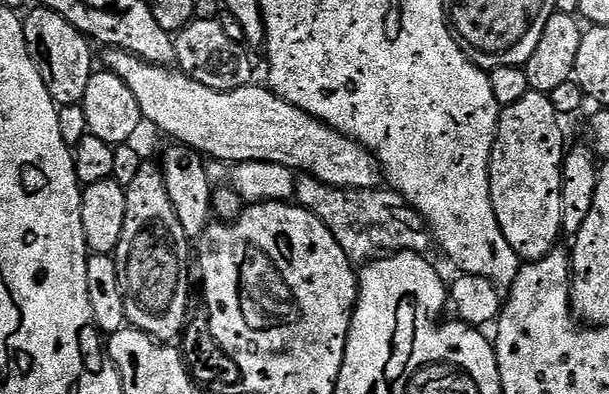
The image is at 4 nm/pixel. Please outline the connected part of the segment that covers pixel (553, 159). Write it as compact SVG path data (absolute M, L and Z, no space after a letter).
M527 93L517 103L502 106L499 126L489 163L489 187L493 199L493 211L501 227L501 235L509 242L509 247L517 251L520 262L545 259L561 241L561 183L563 182L563 125L559 113L553 111L553 103L546 93Z

